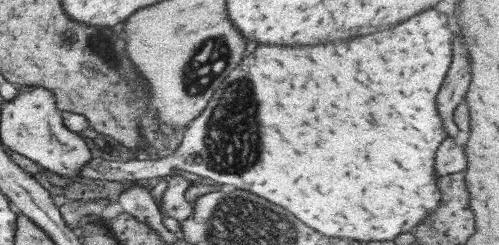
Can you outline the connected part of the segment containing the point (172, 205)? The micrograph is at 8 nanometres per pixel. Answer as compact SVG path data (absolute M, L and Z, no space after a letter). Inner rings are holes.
M171 175L166 184L166 190L162 193L162 205L158 206L161 215L178 222L190 217L191 202L186 201L183 195L191 183L180 175Z

